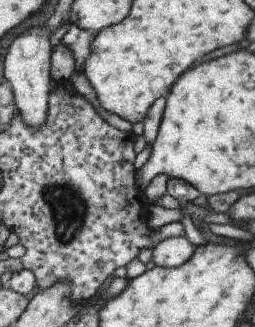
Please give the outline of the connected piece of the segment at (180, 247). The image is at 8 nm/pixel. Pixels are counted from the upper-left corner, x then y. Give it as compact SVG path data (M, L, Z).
M172 237L163 240L152 251L152 261L156 267L178 268L187 265L196 254L196 246L189 242L189 238Z

